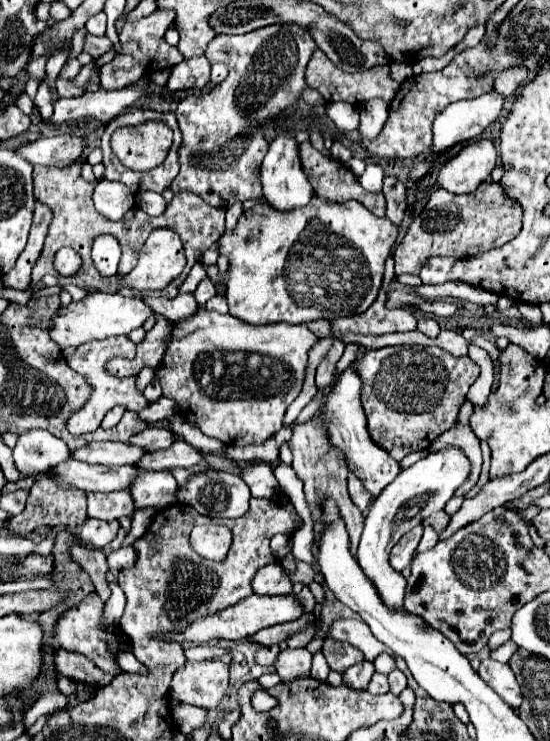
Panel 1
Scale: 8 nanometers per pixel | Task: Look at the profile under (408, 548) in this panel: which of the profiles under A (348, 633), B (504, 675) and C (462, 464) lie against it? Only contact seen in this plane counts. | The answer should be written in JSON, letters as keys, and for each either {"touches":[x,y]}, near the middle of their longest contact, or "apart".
{"A":"apart","B":"apart","C":{"touches":[393,547]}}

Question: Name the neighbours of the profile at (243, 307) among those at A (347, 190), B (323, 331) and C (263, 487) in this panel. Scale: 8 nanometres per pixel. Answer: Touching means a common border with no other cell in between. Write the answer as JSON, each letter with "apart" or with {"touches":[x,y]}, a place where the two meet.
{"A":{"touches":[350,200]},"B":{"touches":[316,318]},"C":"apart"}

